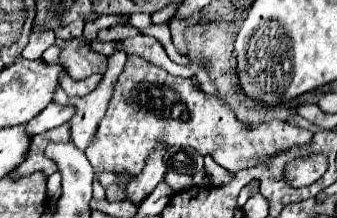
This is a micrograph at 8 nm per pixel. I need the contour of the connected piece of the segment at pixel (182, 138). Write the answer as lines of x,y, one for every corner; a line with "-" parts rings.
128,55
124,71
114,85
108,111
98,123
96,135
84,153
96,175
102,171
126,171
136,175
142,171
150,149
154,149
158,141
166,141
170,147
192,147
200,155
210,155
220,167
232,173
248,165
258,165
264,157
272,157
282,149
304,145
310,142
310,137
312,131
276,119
248,125
240,121
222,99
204,95
192,79
172,77
162,67
142,57

